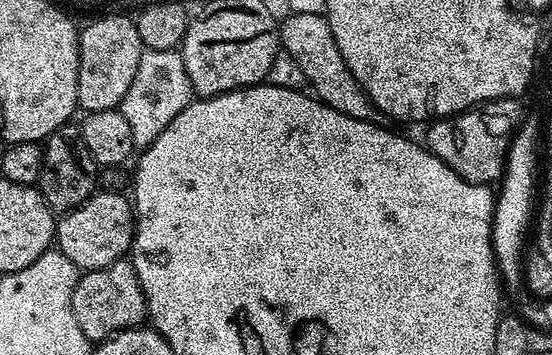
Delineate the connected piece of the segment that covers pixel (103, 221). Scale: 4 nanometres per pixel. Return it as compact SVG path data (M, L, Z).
M95 191L78 208L65 213L56 224L56 248L79 270L106 268L129 253L134 240L134 206L118 192Z

